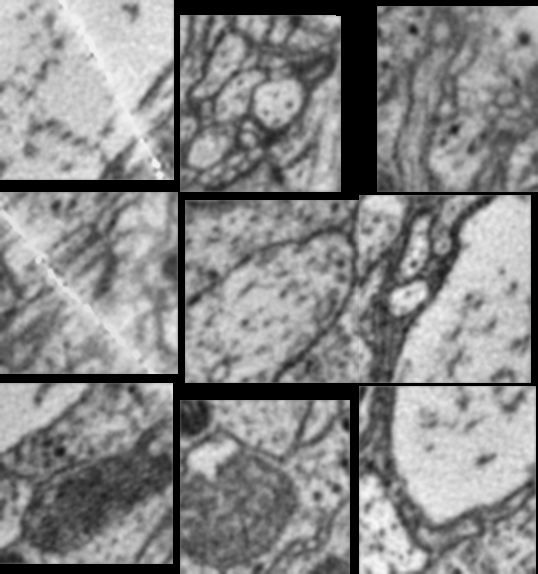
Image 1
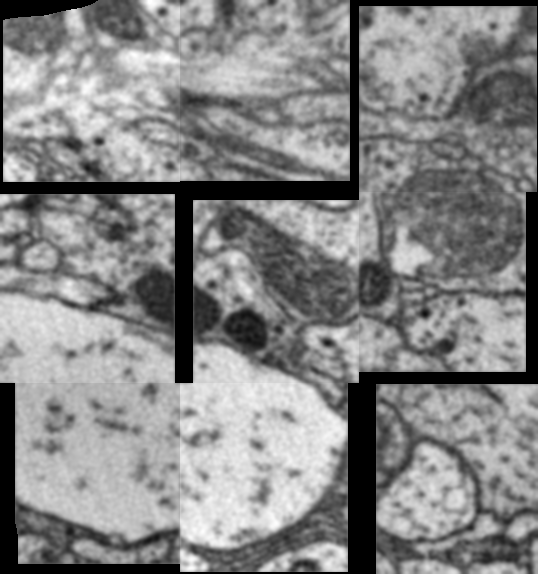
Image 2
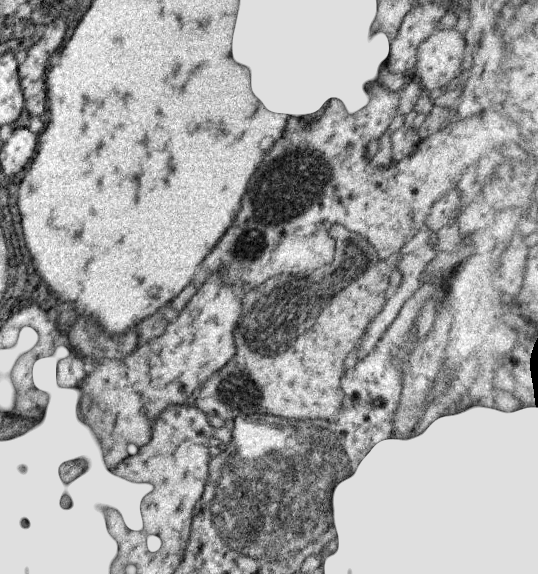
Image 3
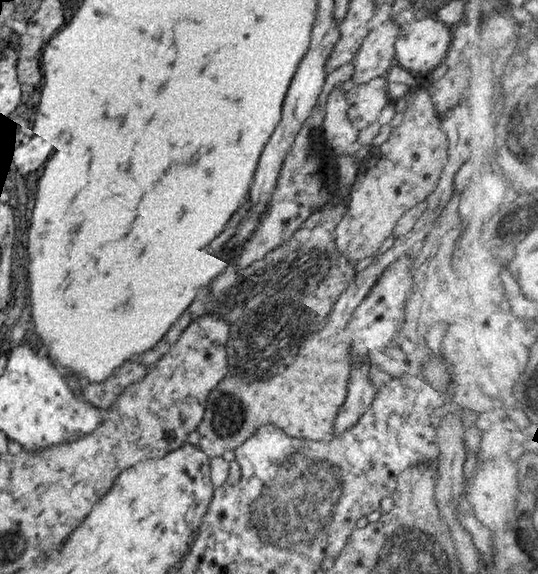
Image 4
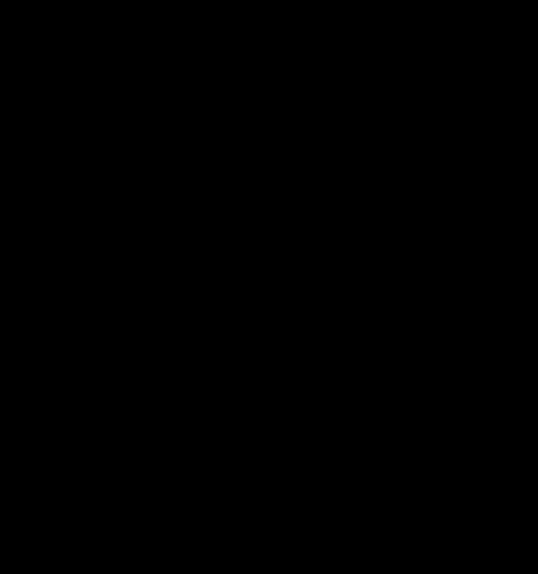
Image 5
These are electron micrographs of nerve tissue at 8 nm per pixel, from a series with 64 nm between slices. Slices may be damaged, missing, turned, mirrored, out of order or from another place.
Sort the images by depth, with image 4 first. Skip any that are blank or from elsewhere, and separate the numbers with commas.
4, 1, 2, 3

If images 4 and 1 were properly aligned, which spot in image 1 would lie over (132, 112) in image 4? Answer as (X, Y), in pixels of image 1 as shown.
(1, 93)

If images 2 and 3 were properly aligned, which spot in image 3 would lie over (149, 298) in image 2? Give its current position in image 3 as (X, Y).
(289, 173)

